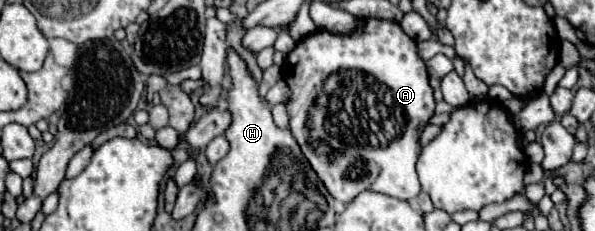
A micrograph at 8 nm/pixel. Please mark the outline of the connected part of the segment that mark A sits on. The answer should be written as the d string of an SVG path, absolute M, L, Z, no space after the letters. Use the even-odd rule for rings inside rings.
M369 17L369 19L363 19L363 23L361 23L355 31L351 31L349 35L325 33L325 31L317 31L317 33L309 35L307 39L299 41L299 43L295 45L295 49L287 55L285 65L283 65L283 79L285 79L285 83L287 83L289 89L291 89L291 99L287 101L289 129L291 129L293 137L297 139L297 143L299 143L299 147L301 147L301 153L303 153L303 155L307 157L307 161L311 163L313 171L317 173L317 177L325 183L327 191L329 191L337 201L349 203L353 197L357 197L357 195L359 195L361 191L365 191L365 189L379 191L379 193L385 193L385 195L391 195L391 197L397 197L397 199L405 199L405 201L417 197L417 193L421 191L419 179L417 179L417 173L415 173L415 161L417 161L419 149L421 149L421 145L419 145L417 141L419 141L419 133L421 133L423 125L429 121L429 117L431 117L433 111L435 111L435 99L433 99L433 87L429 85L429 75L427 75L427 71L425 71L425 63L423 63L423 59L421 59L419 53L417 53L417 41L411 39L411 37L401 29L401 25L399 25L397 21L371 19L371 17ZM319 89L321 89L321 93L323 93L323 89L325 89L325 95L335 95L335 115L329 117L329 119L331 119L329 125L327 125L327 123L321 125L321 127L325 127L325 131L319 131L319 133L315 135L315 131L313 131L311 127L307 127L307 109L309 109L309 119L311 119L311 111L313 111L311 101L315 101L315 97L321 95Z

